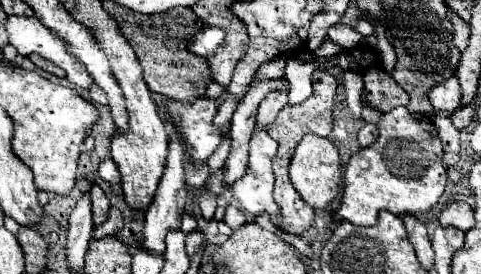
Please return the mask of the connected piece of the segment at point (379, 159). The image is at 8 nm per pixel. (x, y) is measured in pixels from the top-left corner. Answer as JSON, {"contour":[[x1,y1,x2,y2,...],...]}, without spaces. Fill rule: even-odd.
{"contour":[[398,106,386,112,376,122,376,128,376,142,354,154,346,166,344,196,340,206,330,212,330,218,336,222,348,220,358,226,374,226,380,210,388,210,396,216,404,212,420,216,438,202,446,188,442,144,428,116,410,114,404,106]]}

